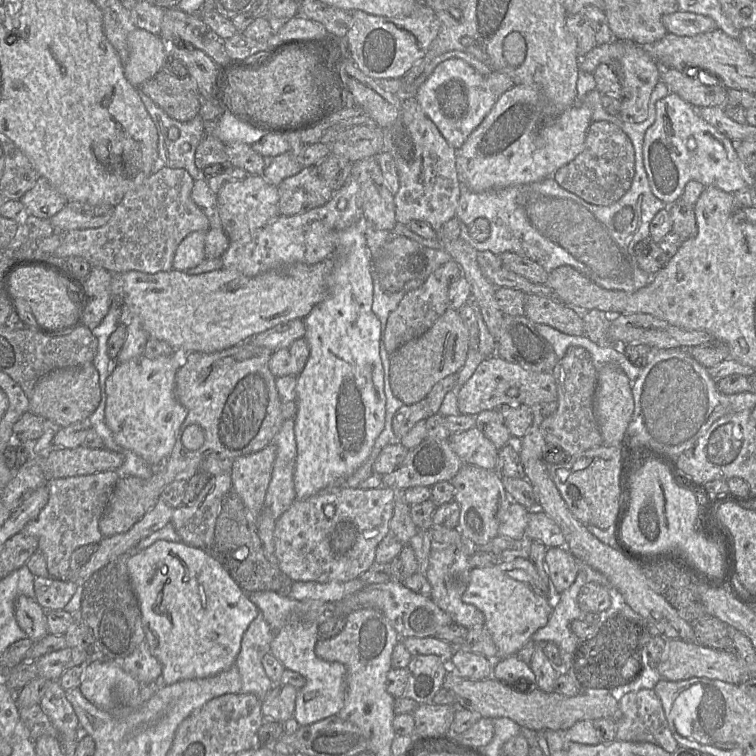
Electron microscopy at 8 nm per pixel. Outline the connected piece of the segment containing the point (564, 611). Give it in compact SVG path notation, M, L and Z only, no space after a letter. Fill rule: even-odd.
M579 570L569 588L560 594L553 594L553 610L548 623L531 637L536 643L554 642L558 646L561 657L560 671L569 671L573 653L578 645L579 638L570 629L570 624L582 615L578 605L578 594L585 583L587 577Z

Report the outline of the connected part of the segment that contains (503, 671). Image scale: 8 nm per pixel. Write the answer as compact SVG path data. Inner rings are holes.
M516 655L496 660L492 668L492 677L499 681L505 681L507 685L518 681L515 685L519 685L518 689L521 691L532 691L537 688L535 674L530 665ZM520 679L526 679L528 686Z

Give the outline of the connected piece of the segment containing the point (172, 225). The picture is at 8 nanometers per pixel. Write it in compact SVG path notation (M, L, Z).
M163 167L157 168L153 173L124 195L123 200L115 206L113 216L104 226L63 232L62 242L52 255L59 259L73 256L81 257L92 267L101 267L111 273L139 271L156 274L172 270L173 258L182 240L192 232L207 231L210 222L191 198L194 179L187 171Z

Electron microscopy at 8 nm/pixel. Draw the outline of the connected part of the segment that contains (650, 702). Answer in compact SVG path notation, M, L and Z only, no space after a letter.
M641 688L625 694L619 694L618 698L622 716L616 722L616 740L648 742L660 746L670 754L674 753L679 744L671 733L662 702L654 689Z

